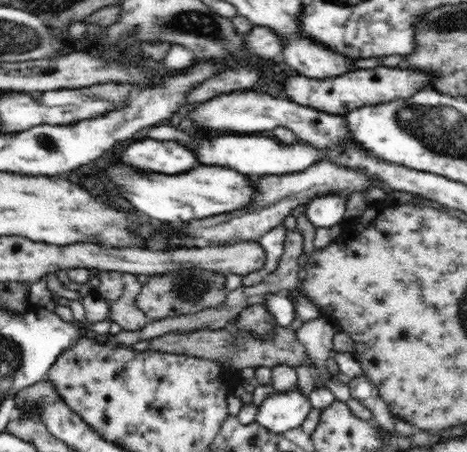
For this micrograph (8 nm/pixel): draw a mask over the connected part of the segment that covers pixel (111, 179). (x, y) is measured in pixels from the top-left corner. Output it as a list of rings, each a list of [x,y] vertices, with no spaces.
[[[114,161],[112,167],[108,167],[100,175],[100,179],[106,187],[118,191],[118,195],[130,202],[136,210],[152,217],[152,220],[158,223],[187,222],[190,219],[230,213],[246,207],[255,197],[256,188],[252,185],[251,177],[226,167],[201,165],[180,175],[136,175],[136,171],[132,169],[134,168],[126,167],[122,163],[118,165]]]

